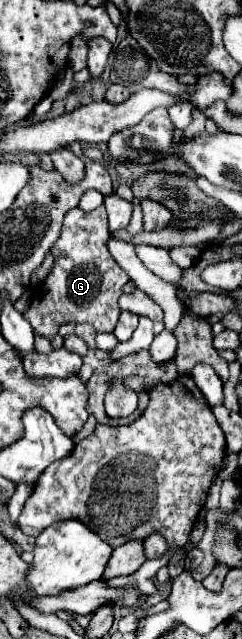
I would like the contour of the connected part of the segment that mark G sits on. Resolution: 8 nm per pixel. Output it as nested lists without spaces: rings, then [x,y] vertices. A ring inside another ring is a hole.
[[[104,206],[92,212],[82,212],[80,208],[74,208],[66,214],[62,234],[52,246],[56,262],[42,282],[40,290],[32,298],[30,308],[24,312],[34,332],[52,338],[54,334],[58,334],[58,328],[64,322],[86,322],[92,324],[96,332],[114,332],[120,316],[118,298],[122,296],[124,286],[130,278],[110,256],[106,246],[108,240],[110,230]]]

